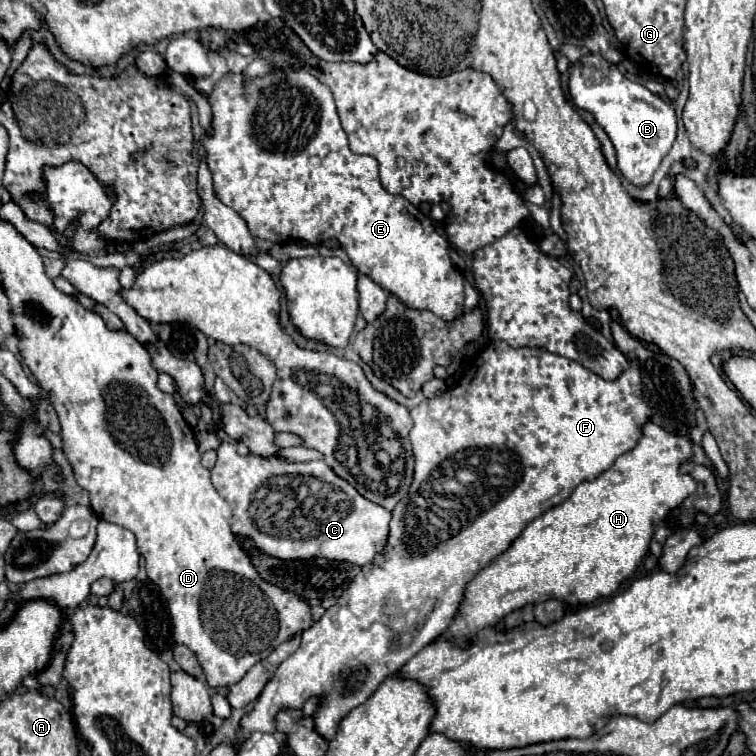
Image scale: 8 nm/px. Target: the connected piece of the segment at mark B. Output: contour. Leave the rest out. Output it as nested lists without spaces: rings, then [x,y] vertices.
[[[589,52],[583,54],[575,64],[571,64],[569,70],[569,94],[573,98],[573,104],[579,110],[591,112],[595,122],[607,132],[607,136],[611,138],[615,152],[617,152],[617,168],[621,170],[621,174],[637,188],[645,188],[653,174],[657,172],[663,156],[671,150],[673,142],[675,142],[675,134],[677,134],[677,114],[671,102],[665,102],[663,98],[659,98],[657,94],[649,92],[645,86],[629,80],[617,64],[609,64],[601,54],[597,52]]]

